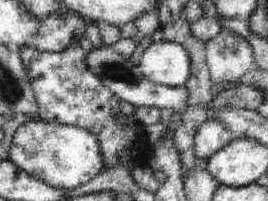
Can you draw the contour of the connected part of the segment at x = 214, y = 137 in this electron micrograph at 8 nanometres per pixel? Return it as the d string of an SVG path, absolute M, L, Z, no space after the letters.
M208 118L194 136L194 151L197 158L208 160L218 150L229 144L235 136L223 123Z

